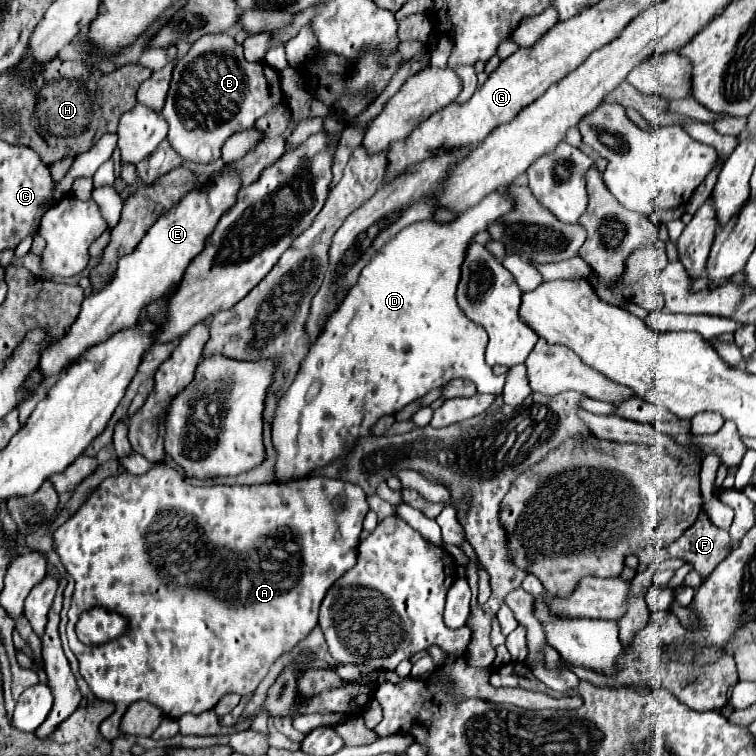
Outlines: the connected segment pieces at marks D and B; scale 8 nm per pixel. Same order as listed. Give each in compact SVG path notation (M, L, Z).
M494 191L476 207L460 213L452 223L438 225L434 221L420 221L408 225L372 257L338 311L326 321L318 339L310 343L298 377L294 377L294 383L282 395L282 401L278 401L272 421L276 483L300 481L310 477L314 469L322 469L322 465L334 461L334 457L342 459L350 453L350 449L354 449L358 439L372 437L372 427L380 417L398 413L408 403L424 397L434 387L446 385L454 377L474 381L478 393L502 393L506 375L494 375L492 367L486 365L486 329L468 321L462 309L458 309L456 287L460 281L460 265L472 237L510 209L512 203L502 195L502 191Z
M210 33L206 37L200 37L186 55L182 55L174 67L168 101L164 105L164 117L168 117L170 133L168 141L170 145L188 161L198 163L198 157L202 155L202 161L216 161L222 155L222 145L230 135L242 129L250 129L252 123L274 109L274 105L286 105L284 103L284 91L280 85L278 71L274 71L266 63L250 63L244 59L242 43L234 39L232 33Z

